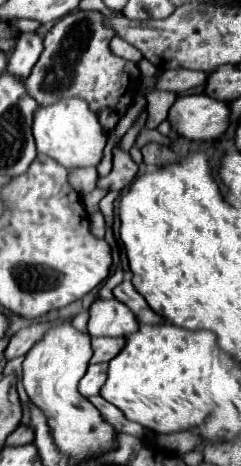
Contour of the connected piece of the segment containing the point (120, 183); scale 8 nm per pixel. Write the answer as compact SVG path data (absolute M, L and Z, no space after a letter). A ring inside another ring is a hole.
M116 142L116 146L112 148L112 172L100 178L98 186L108 190L124 190L132 184L136 172L138 172L138 166L132 162L128 152L122 152L120 142Z

